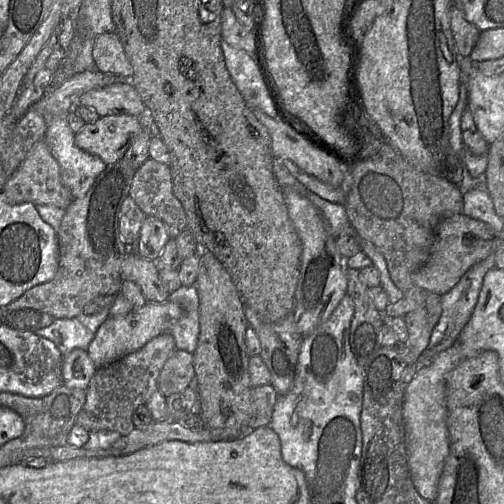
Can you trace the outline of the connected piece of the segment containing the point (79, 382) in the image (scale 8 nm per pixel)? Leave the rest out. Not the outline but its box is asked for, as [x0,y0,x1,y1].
[62,348,97,389]

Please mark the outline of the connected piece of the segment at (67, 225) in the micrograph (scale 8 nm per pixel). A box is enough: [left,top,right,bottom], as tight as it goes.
[5,161,133,319]

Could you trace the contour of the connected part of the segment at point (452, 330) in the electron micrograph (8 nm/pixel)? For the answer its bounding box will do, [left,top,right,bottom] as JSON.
[413,253,495,369]

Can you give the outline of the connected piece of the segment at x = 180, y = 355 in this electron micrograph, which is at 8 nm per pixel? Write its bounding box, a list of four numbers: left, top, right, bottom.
[157,349,194,397]

